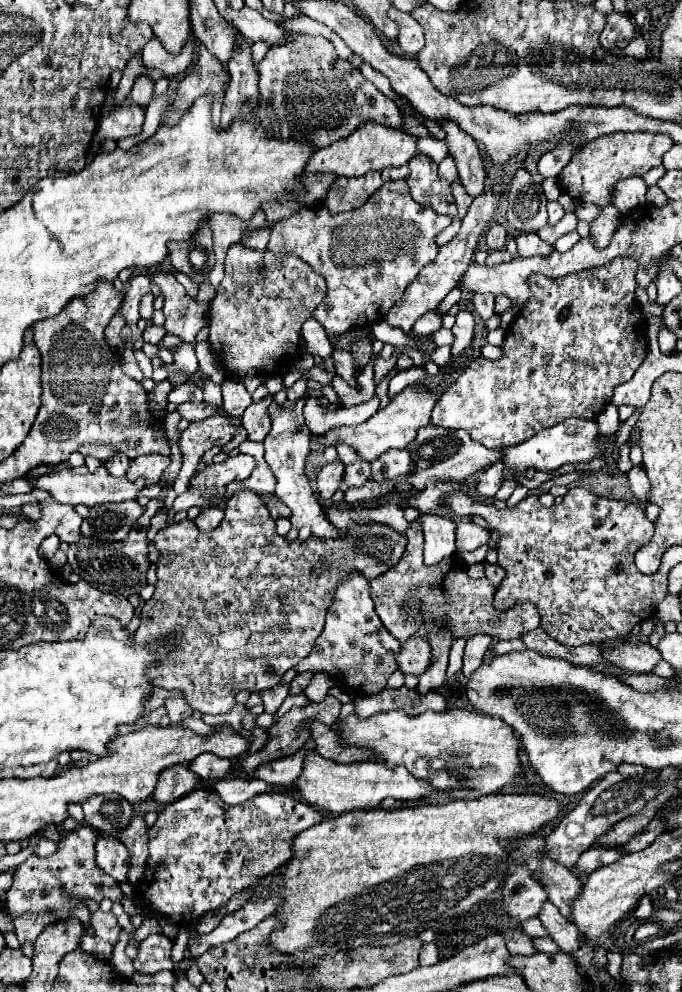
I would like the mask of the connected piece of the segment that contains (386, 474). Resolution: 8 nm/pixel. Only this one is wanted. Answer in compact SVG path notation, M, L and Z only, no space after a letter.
M407 449L403 451L387 451L371 463L373 481L405 481L405 477L413 471L413 461Z

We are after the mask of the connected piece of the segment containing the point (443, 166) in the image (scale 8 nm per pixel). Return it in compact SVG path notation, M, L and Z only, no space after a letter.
M447 155L447 157L439 163L439 175L441 175L445 181L449 181L449 183L453 183L453 181L459 179L459 177L457 177L457 169L455 169L455 161L453 161L451 155Z

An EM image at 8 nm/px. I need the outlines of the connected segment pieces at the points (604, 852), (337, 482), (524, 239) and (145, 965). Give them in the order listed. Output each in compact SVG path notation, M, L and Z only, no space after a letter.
M591 847L585 851L585 855L581 855L581 859L577 861L577 871L585 871L585 873L593 873L599 867L605 867L609 863L615 863L621 857L617 847Z
M335 461L325 465L319 475L317 475L317 493L321 499L329 501L333 497L333 493L341 487L343 483L343 463Z
M524 232L515 238L518 255L521 257L530 257L539 255L545 257L553 253L553 245L545 243L537 233Z
M149 935L139 945L139 953L133 959L133 965L143 975L155 975L159 971L173 971L175 963L171 961L173 943L165 935Z

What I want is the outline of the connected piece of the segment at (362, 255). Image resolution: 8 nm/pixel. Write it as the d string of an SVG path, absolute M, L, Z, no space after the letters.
M387 181L359 209L347 213L333 215L323 203L301 207L295 215L273 223L267 249L275 255L297 255L325 279L327 295L313 311L313 317L325 327L327 335L343 335L353 327L369 327L373 321L385 319L387 311L401 299L405 287L437 257L439 247L435 245L435 237L447 225L451 225L451 215L437 215L433 209L413 203L405 181Z

